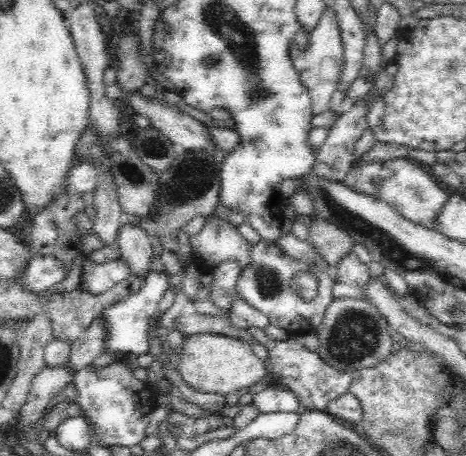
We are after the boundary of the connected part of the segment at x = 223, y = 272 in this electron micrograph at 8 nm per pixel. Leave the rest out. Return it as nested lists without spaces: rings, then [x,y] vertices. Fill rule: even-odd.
[[[223,262],[212,272],[212,283],[209,285],[211,303],[220,311],[229,311],[235,300],[241,299],[237,291],[237,282],[242,271],[237,262]]]

